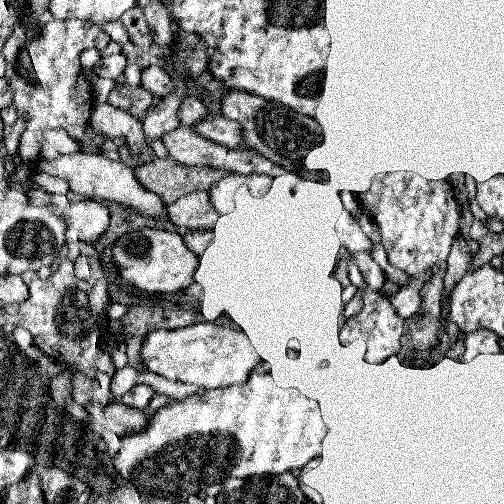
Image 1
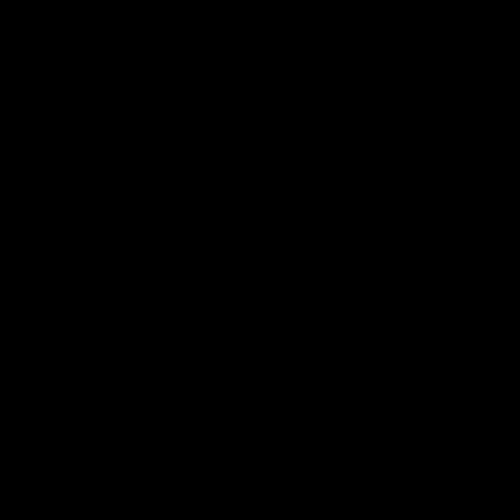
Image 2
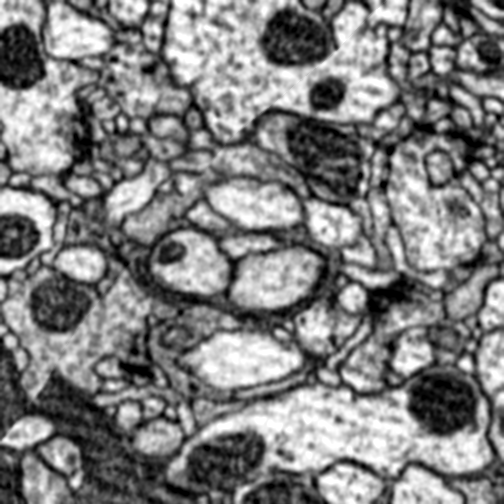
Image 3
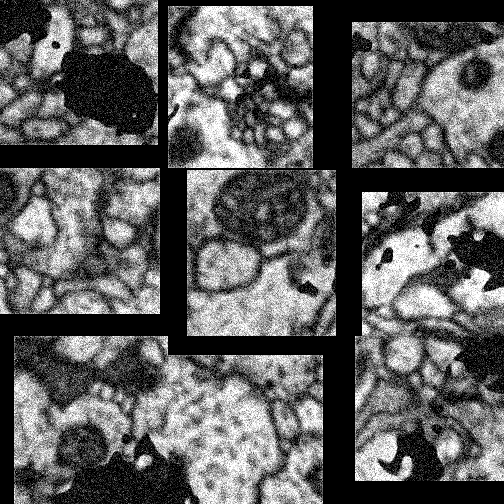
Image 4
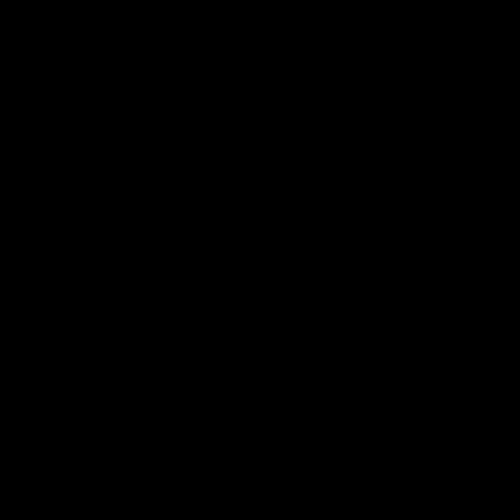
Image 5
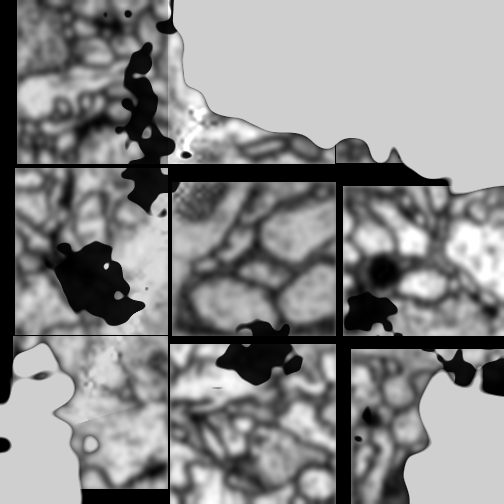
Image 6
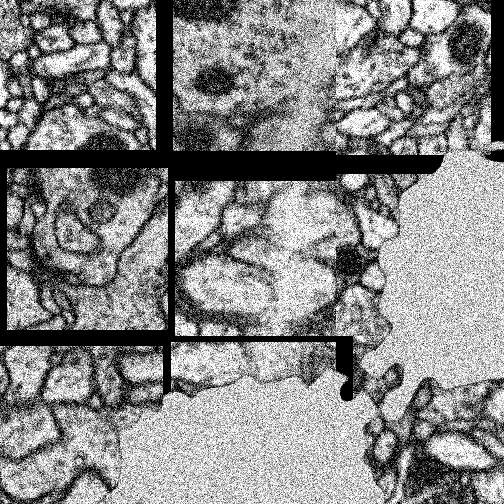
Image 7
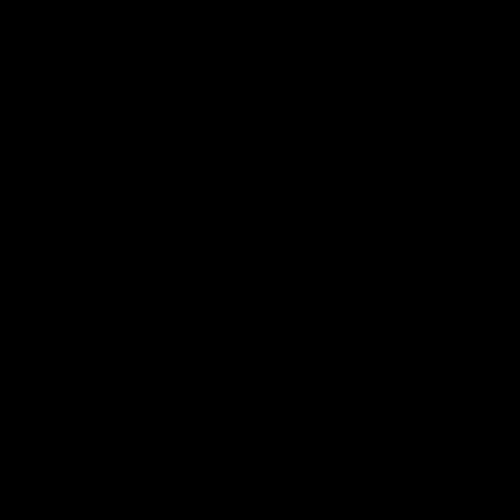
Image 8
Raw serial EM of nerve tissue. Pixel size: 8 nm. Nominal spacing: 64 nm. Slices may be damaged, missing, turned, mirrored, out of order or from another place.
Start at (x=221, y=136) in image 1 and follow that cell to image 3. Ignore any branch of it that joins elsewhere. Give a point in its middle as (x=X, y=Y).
(x=196, y=162)

